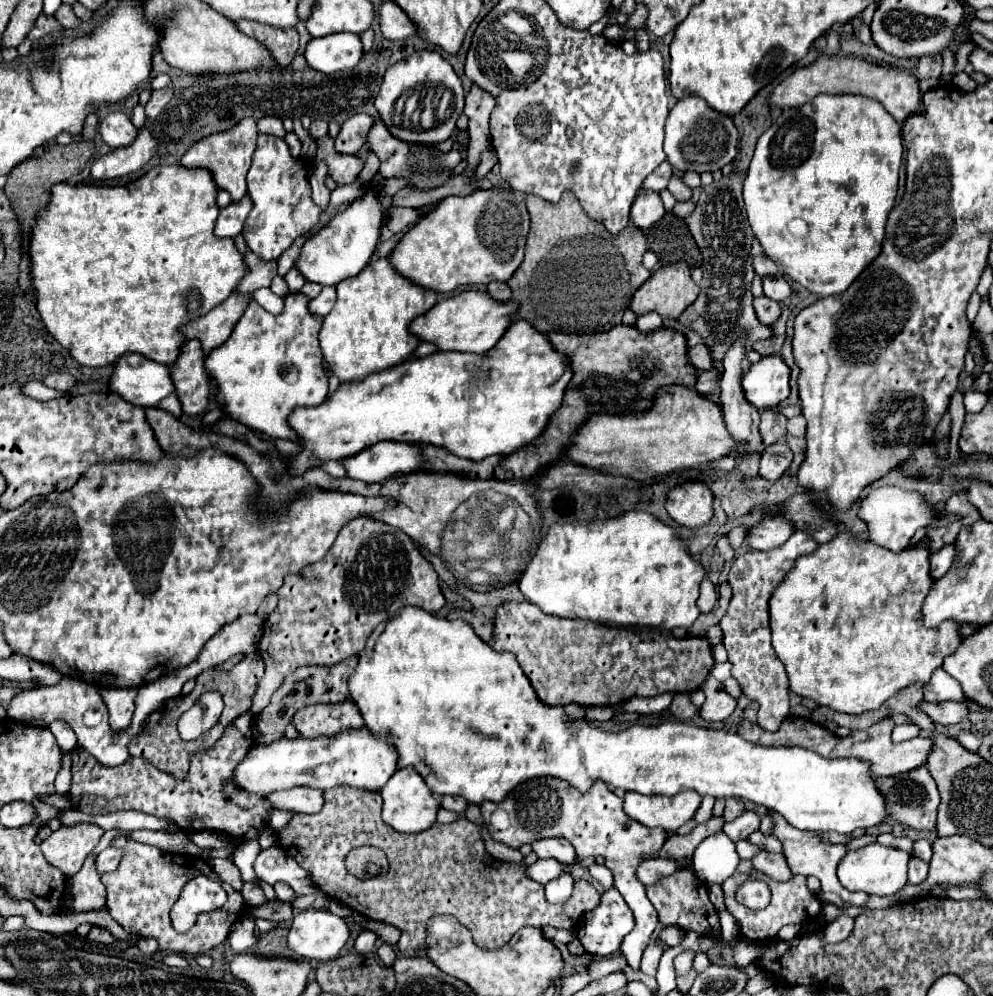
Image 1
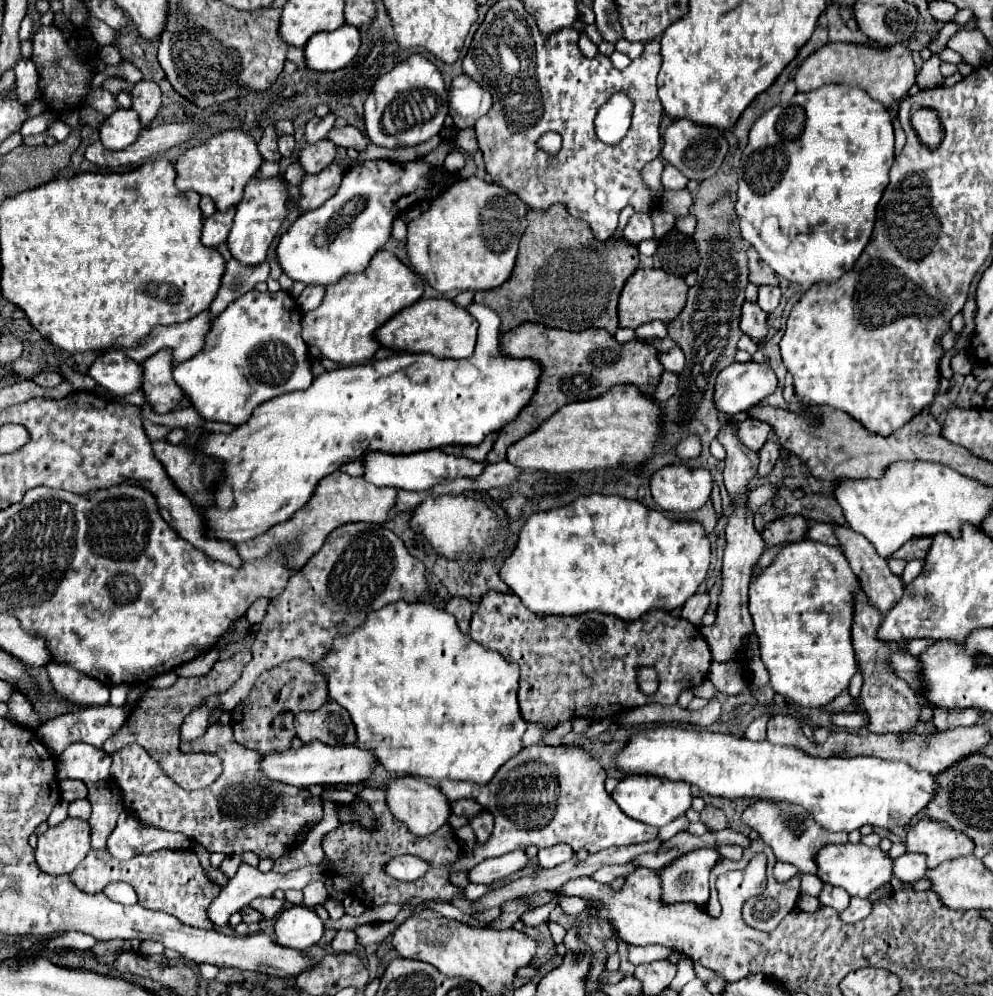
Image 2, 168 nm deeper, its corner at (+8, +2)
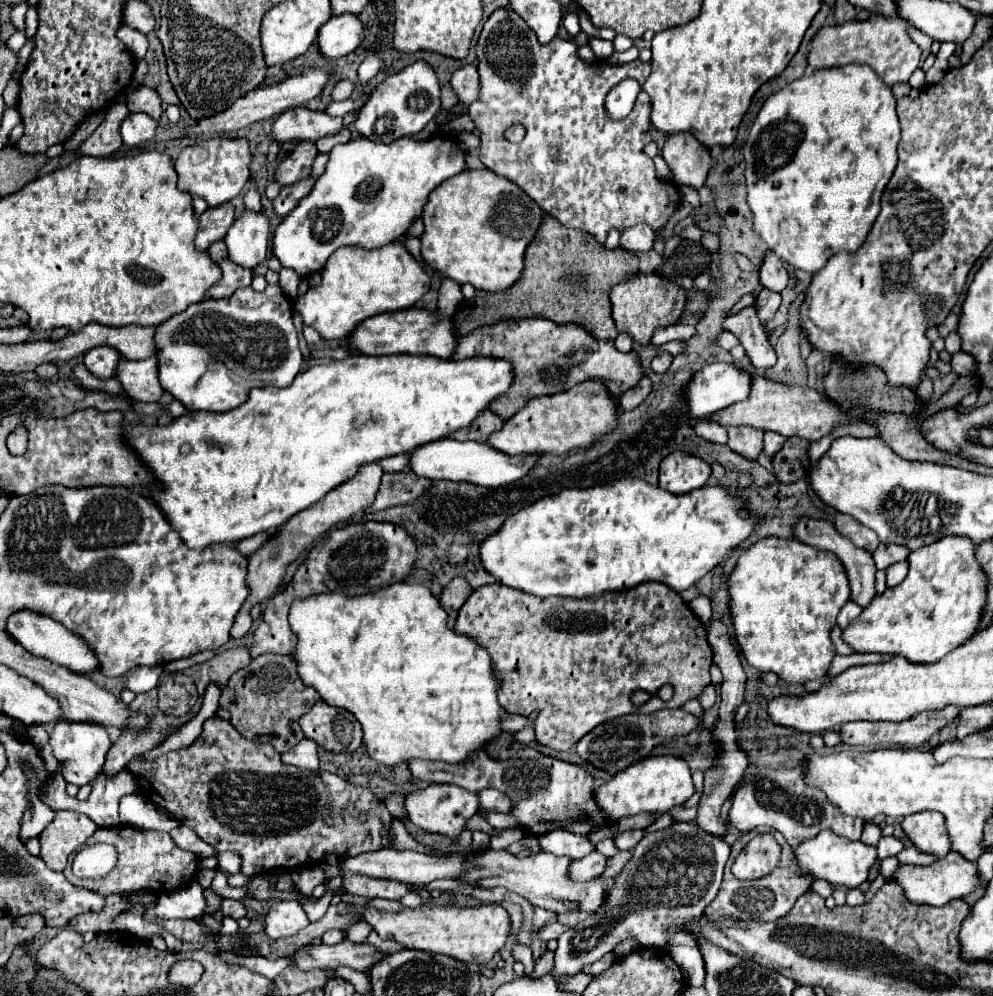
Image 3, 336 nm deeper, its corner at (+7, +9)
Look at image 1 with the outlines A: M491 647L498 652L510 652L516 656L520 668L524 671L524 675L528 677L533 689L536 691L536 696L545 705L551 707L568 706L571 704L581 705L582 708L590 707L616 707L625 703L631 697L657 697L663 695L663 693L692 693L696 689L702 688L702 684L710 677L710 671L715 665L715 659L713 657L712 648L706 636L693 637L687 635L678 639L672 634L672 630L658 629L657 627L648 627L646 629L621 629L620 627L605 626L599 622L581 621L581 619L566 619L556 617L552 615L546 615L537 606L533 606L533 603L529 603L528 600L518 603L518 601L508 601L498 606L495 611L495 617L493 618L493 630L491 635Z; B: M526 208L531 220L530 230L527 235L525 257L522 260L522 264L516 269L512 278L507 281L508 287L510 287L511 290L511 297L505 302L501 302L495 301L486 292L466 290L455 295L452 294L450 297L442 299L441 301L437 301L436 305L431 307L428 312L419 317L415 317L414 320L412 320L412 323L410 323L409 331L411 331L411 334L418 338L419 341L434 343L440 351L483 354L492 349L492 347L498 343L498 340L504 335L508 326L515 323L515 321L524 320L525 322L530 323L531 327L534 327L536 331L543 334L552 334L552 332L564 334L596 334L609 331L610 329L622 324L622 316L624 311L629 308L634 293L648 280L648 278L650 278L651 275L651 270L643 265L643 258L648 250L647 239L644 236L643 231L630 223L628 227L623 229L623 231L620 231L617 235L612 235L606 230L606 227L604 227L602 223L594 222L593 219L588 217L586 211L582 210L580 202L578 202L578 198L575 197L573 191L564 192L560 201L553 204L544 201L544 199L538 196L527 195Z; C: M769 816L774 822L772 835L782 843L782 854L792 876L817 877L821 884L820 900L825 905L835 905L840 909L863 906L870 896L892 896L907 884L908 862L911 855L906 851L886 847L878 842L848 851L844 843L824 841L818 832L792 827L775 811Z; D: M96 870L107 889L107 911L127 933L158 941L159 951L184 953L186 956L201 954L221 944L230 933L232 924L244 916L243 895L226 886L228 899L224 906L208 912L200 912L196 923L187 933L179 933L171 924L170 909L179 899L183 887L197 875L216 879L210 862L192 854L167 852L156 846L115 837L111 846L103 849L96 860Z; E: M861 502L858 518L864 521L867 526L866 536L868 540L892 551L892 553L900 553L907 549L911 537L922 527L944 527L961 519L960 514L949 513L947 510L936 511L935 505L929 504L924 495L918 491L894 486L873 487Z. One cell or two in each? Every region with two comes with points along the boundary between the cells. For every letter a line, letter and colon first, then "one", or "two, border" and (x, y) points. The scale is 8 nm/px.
A: one
B: two, border (506, 301), (512, 301), (516, 305), (516, 310), (510, 317), (511, 323)
C: two, border (848, 851), (837, 863), (835, 871), (837, 879), (849, 890), (863, 891), (871, 895)
D: two, border (111, 846), (121, 847), (124, 852), (123, 855), (114, 870), (99, 874)
E: one

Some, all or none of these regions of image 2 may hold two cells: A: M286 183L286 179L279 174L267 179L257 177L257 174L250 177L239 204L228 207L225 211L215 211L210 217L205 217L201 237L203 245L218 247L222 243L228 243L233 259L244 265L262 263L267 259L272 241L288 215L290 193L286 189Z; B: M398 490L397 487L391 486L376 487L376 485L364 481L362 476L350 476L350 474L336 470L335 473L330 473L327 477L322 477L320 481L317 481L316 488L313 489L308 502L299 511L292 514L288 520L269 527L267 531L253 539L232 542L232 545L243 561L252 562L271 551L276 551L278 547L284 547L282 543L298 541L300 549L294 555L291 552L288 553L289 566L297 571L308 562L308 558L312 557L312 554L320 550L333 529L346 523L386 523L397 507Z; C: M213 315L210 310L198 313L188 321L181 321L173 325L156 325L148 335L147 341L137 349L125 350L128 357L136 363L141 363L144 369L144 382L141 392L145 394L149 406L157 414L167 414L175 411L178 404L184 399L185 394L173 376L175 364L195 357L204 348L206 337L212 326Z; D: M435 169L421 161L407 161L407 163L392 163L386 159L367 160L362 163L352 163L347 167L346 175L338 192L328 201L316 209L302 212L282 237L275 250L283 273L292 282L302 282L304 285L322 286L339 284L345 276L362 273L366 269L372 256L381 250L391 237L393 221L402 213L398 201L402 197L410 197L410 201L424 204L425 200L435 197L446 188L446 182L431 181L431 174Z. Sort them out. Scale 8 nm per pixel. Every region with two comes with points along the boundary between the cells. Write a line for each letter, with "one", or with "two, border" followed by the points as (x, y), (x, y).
A: two, border (235, 206), (235, 215), (225, 242)
B: one
C: two, border (175, 363), (172, 359), (171, 351), (168, 348), (163, 348), (154, 352), (141, 364)
D: one

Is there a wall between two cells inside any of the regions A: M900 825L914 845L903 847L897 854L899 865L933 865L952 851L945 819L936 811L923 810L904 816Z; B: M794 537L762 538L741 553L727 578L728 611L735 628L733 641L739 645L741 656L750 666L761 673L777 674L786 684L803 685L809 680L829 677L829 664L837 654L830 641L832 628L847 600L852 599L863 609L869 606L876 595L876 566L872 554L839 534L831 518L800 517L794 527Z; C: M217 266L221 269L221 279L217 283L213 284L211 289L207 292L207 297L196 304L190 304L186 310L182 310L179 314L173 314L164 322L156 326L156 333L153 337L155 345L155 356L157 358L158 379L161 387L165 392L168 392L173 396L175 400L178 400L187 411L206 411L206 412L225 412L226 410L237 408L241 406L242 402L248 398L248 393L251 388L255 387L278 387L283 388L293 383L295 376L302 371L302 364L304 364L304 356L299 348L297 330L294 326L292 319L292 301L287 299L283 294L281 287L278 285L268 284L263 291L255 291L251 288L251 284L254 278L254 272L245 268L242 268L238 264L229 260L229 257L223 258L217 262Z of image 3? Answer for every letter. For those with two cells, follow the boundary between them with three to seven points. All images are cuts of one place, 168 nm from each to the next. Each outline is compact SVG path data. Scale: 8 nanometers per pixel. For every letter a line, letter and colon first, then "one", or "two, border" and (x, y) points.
A: two, border (914, 846), (932, 853), (938, 858)
B: two, border (794, 538), (809, 545), (829, 550), (841, 562), (847, 576), (850, 598)
C: two, border (250, 286), (240, 287), (225, 297), (213, 298), (207, 296)

